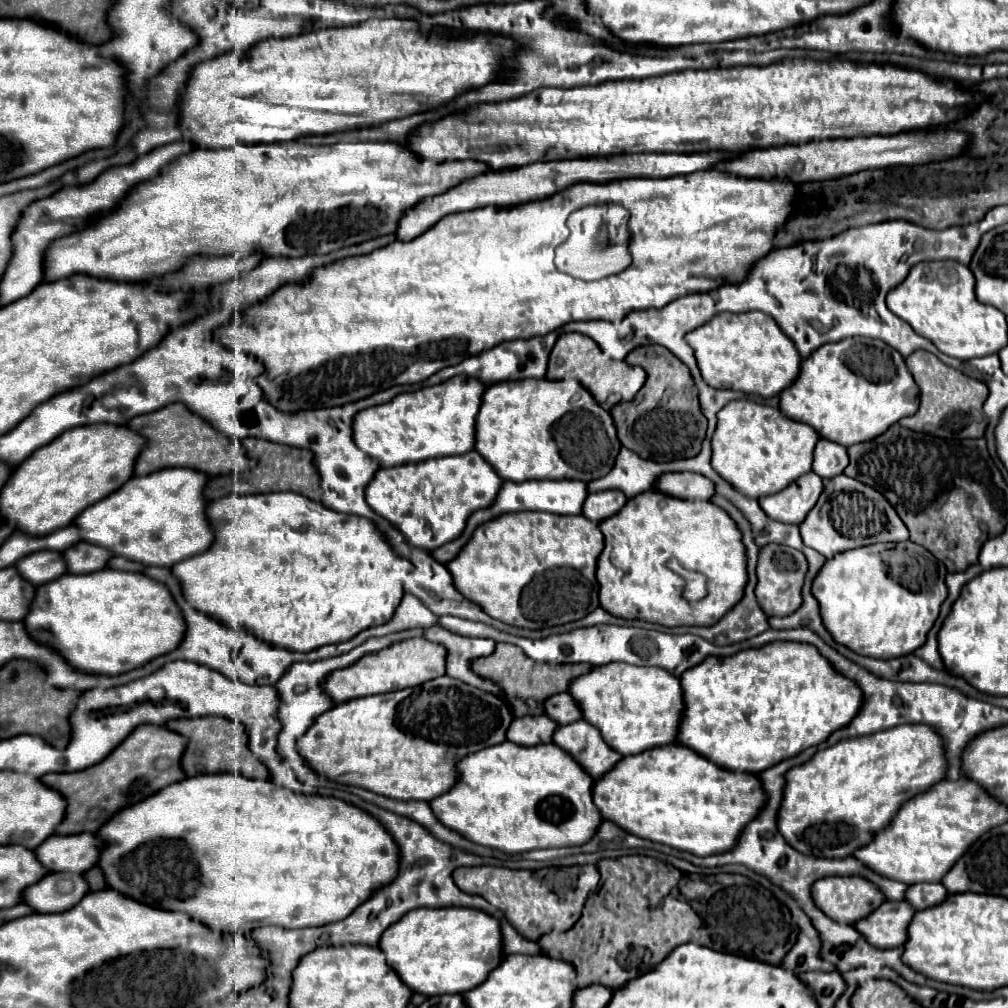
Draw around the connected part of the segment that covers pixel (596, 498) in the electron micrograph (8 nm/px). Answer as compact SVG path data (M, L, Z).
M621 490L595 492L595 494L589 494L589 500L585 500L583 516L587 516L593 522L603 522L615 516L625 506L625 502L627 502L627 496Z

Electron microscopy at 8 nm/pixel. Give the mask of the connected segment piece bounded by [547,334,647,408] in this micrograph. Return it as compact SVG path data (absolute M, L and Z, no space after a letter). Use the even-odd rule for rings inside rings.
M563 334L555 348L551 350L549 356L549 368L547 368L547 378L549 380L561 380L565 376L571 376L575 380L579 380L591 394L593 398L605 406L611 408L613 402L625 402L625 400L633 400L633 396L639 392L639 388L645 384L645 370L639 366L631 366L631 368L623 368L629 366L625 360L611 360L607 358L601 348L597 346L597 342L593 344L593 340L589 336L583 334Z

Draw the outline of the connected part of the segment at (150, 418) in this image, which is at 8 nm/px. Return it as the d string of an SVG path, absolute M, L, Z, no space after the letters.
M181 402L169 404L153 414L137 416L129 422L129 428L147 438L147 446L135 464L137 476L149 474L149 472L155 472L161 468L171 468L171 466L195 468L209 476L219 476L231 473L239 474L254 465L254 462L247 458L241 440L225 436L225 444L223 444L223 434L219 430L215 430L209 422L199 418L197 414L189 412L187 406Z

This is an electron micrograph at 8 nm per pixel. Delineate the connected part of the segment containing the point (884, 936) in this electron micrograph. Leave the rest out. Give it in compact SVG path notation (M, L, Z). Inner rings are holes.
M885 902L873 916L859 920L855 926L859 932L865 932L869 942L879 948L899 948L907 942L907 928L913 920L915 908L903 902Z

